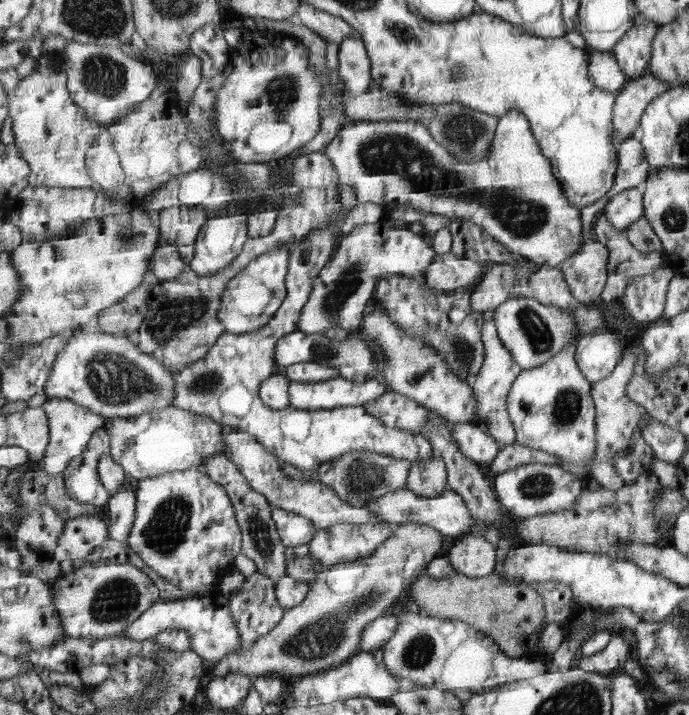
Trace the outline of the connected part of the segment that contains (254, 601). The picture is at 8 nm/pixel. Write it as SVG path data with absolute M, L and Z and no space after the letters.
M257 572L253 576L246 577L241 591L231 598L231 613L237 619L237 627L239 627L244 648L250 649L257 640L264 638L282 622L287 610L279 602L276 592L275 580L264 572Z

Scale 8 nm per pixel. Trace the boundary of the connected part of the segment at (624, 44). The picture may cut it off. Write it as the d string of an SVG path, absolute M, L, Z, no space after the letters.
M638 14L633 28L628 30L624 38L614 48L613 53L619 61L621 70L630 80L645 76L647 66L650 68L653 41L659 30L658 23L644 19L642 15Z

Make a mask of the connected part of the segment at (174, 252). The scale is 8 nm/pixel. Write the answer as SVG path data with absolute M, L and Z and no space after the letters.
M164 239L153 254L152 265L162 283L174 282L189 267L189 264L182 260L179 246L168 245Z

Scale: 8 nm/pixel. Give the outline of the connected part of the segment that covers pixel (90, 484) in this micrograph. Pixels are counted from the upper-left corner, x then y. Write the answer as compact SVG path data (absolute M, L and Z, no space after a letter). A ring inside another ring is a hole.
M105 428L97 429L88 451L76 456L65 469L68 496L75 502L92 504L105 511L111 495L99 476L101 457L111 452L111 434Z

